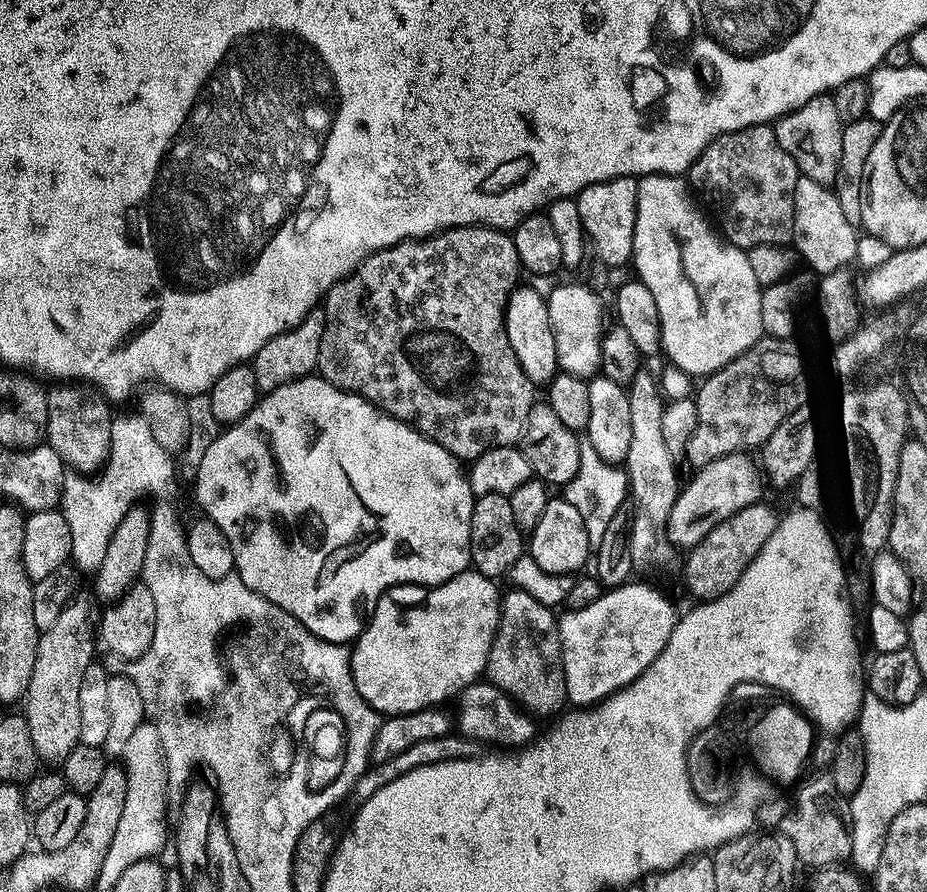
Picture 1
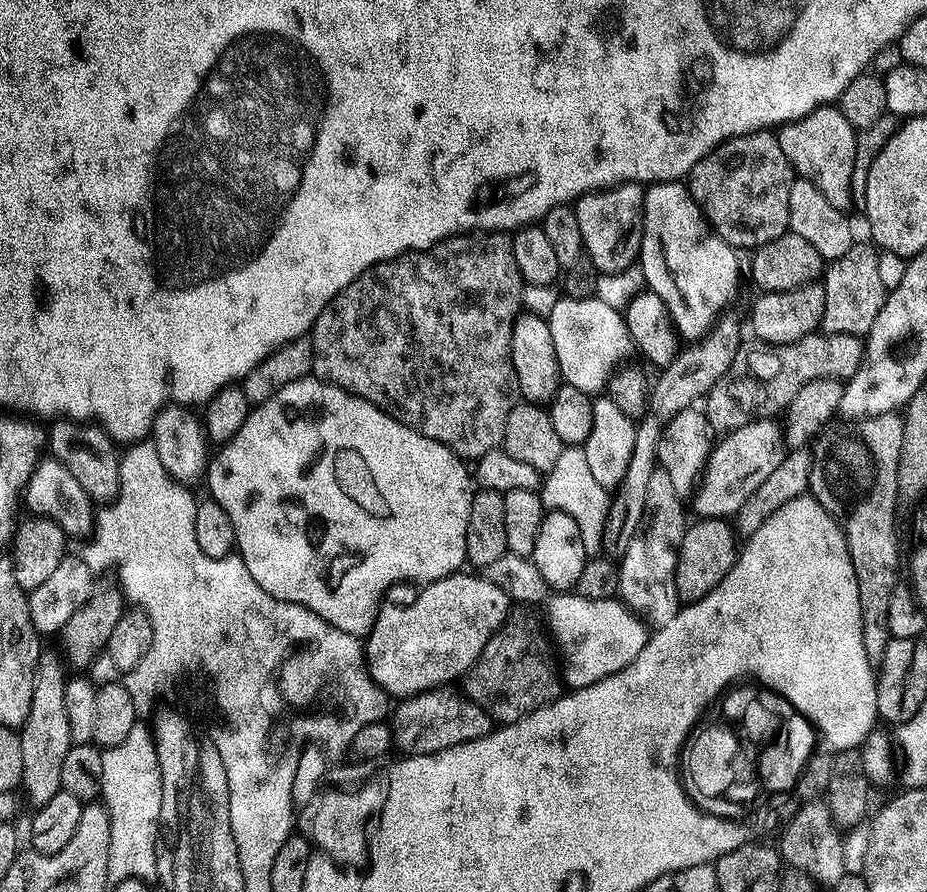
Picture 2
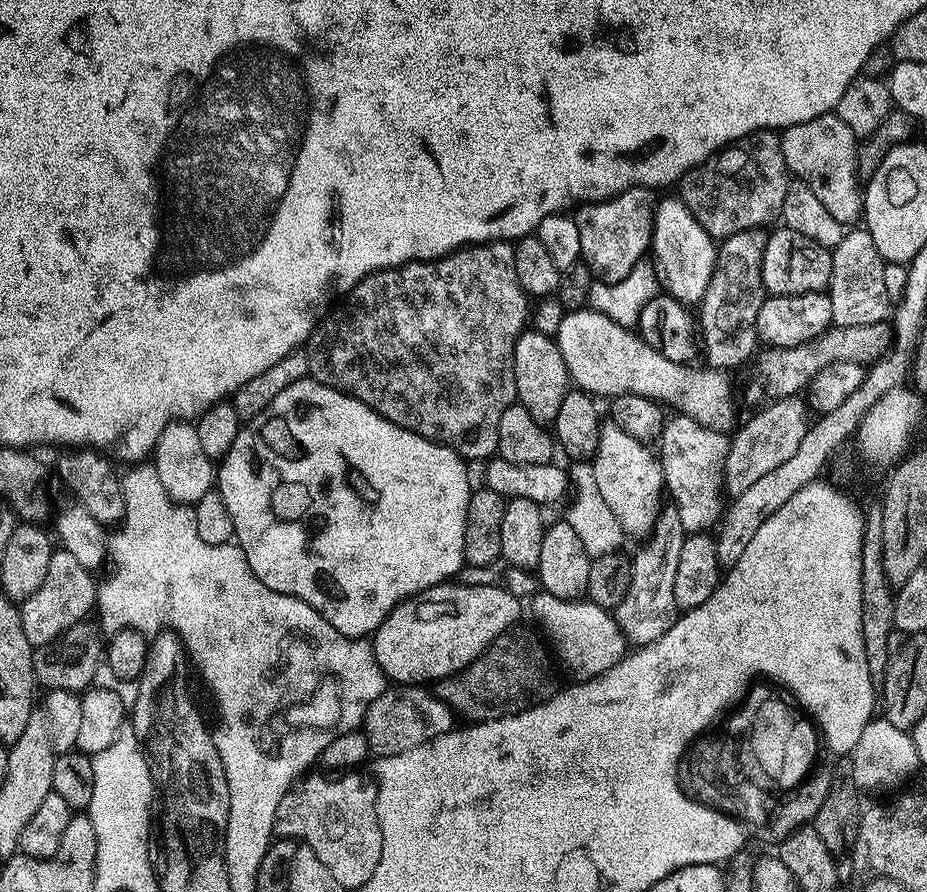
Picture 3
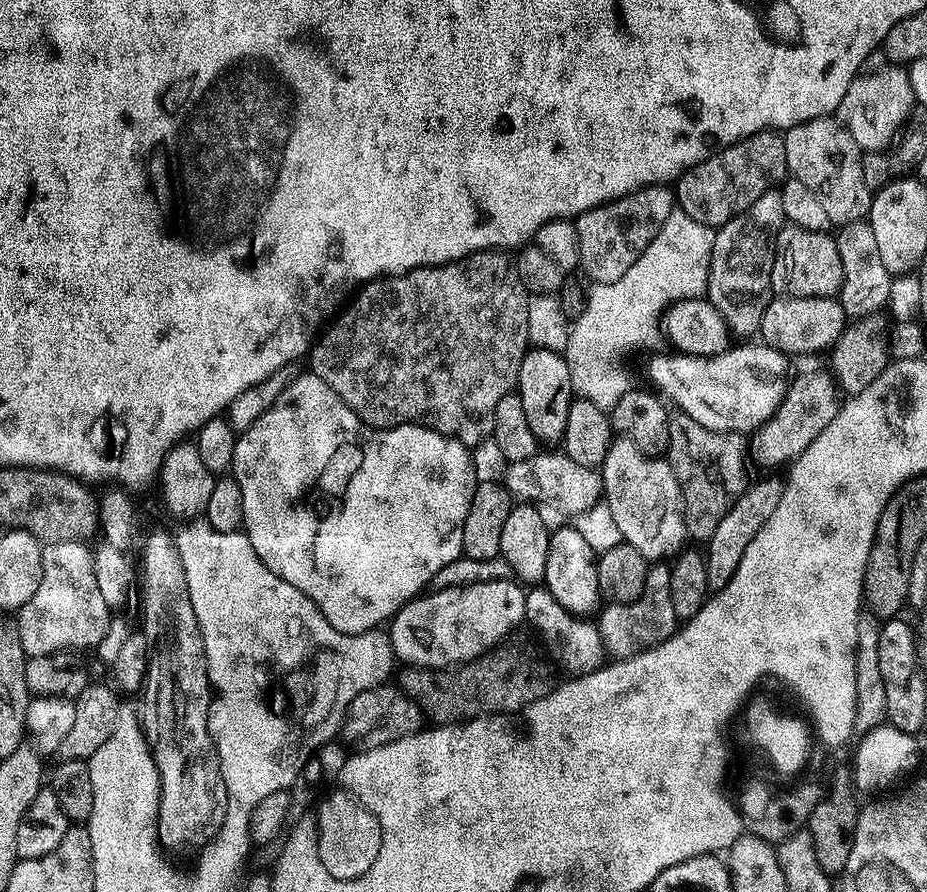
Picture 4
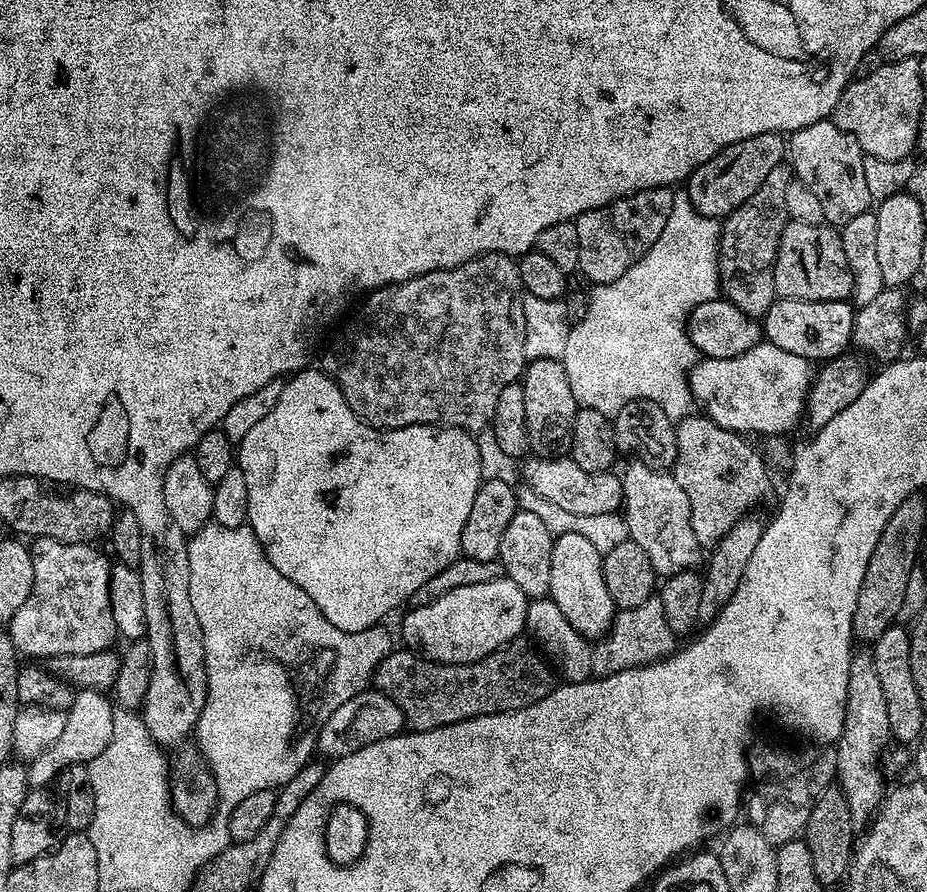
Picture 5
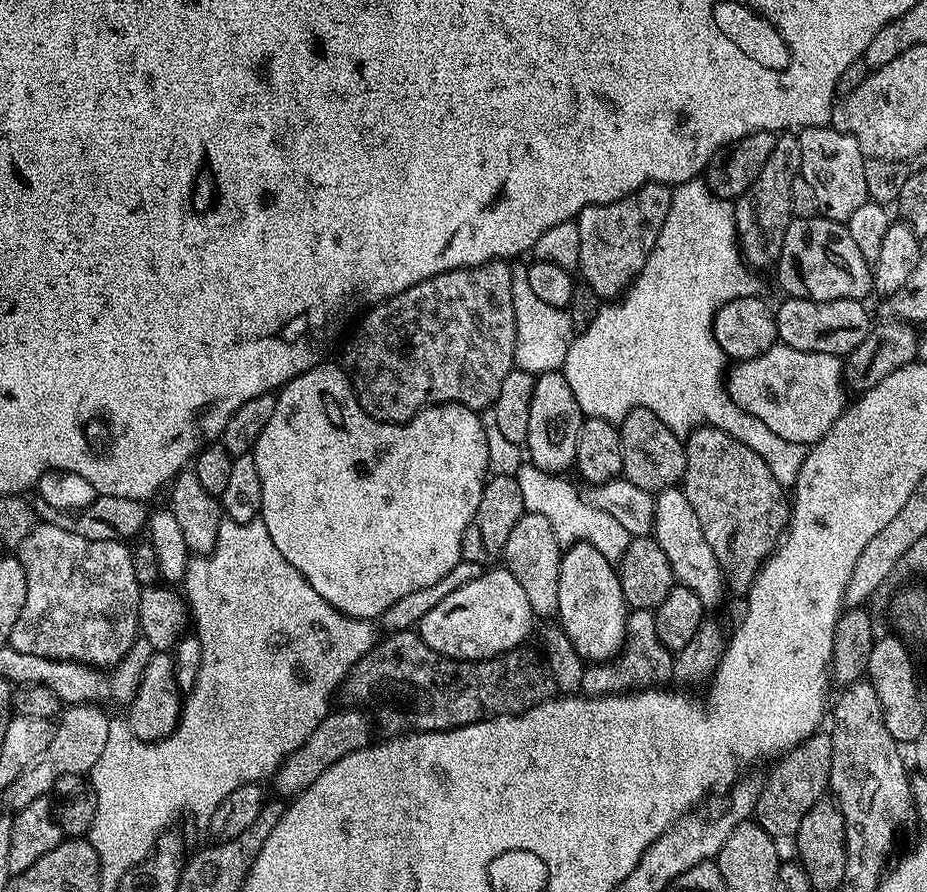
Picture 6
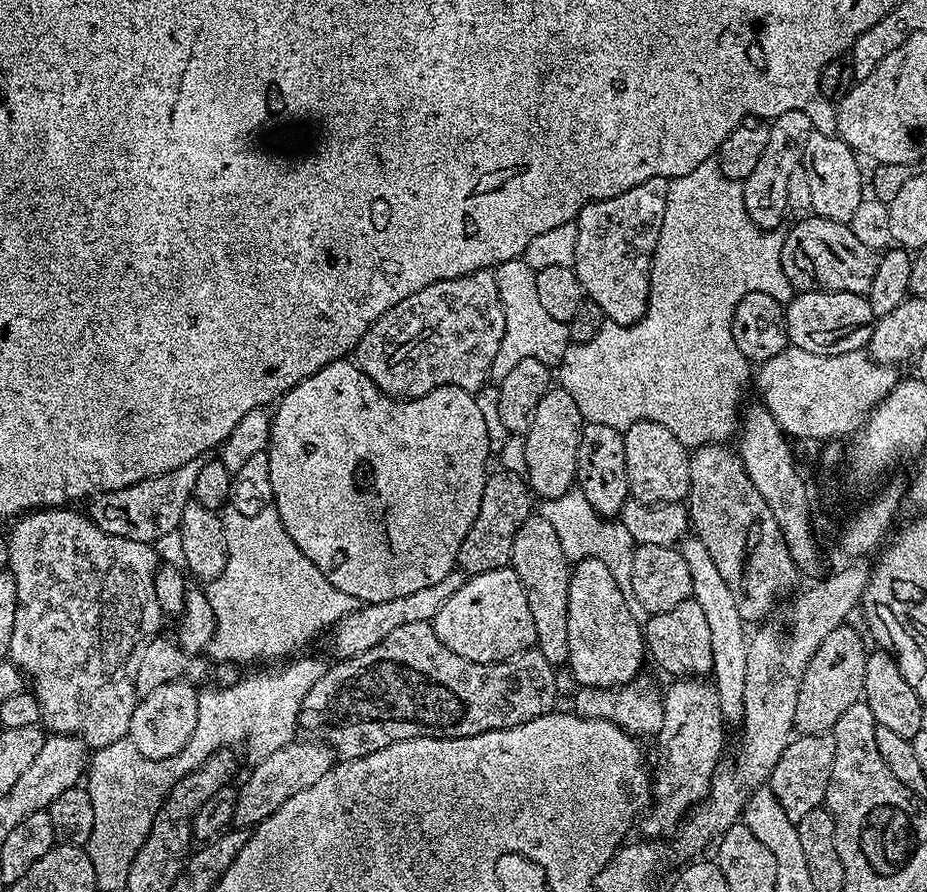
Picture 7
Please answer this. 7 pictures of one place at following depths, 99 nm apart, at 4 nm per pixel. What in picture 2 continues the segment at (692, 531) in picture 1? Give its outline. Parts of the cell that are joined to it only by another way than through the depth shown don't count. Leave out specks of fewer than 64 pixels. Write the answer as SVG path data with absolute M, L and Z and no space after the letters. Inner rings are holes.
M775 419L755 420L738 430L727 433L724 440L715 445L708 455L708 462L694 489L690 500L690 508L697 513L697 517L705 520L719 520L735 517L740 507L770 478L774 466L778 466L782 459L782 428Z

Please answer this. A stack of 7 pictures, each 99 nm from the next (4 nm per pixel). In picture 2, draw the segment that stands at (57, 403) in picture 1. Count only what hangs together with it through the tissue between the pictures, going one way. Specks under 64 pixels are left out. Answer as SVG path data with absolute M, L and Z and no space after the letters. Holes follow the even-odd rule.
M56 418L51 424L47 429L47 447L50 452L52 448L51 455L59 464L66 466L66 470L70 470L74 478L78 478L78 486L82 486L82 490L86 490L93 501L111 501L120 490L120 456L112 437L95 422Z

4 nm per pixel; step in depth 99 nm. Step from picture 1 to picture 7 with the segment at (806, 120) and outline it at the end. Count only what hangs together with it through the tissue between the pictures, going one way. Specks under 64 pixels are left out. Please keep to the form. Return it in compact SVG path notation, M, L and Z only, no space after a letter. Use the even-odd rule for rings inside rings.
M813 131L806 142L804 151L806 167L810 174L814 202L811 211L824 219L847 224L854 218L854 210L858 210L858 202L866 199L866 176L860 173L861 157L852 151L852 147L839 135L827 136Z

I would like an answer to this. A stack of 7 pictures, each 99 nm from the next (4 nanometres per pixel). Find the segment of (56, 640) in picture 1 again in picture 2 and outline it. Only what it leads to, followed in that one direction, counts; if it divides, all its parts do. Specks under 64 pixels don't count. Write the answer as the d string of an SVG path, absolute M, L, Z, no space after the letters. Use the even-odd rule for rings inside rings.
M41 651L40 663L36 665L34 674L34 698L30 702L30 714L19 729L22 742L22 770L24 778L22 786L30 791L37 805L50 802L54 794L62 791L62 758L66 758L66 750L74 743L70 732L70 718L66 714L66 688L70 679L64 673L64 664L56 652Z

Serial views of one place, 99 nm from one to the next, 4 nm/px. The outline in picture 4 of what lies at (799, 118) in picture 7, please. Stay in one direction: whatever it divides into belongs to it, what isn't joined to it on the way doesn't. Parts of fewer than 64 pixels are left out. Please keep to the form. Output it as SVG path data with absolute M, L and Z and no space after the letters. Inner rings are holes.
M770 190L744 215L715 229L706 299L724 319L724 325L733 337L752 338L759 333L762 314L766 314L766 306L774 298L771 266L775 260L776 239L785 225L779 191Z

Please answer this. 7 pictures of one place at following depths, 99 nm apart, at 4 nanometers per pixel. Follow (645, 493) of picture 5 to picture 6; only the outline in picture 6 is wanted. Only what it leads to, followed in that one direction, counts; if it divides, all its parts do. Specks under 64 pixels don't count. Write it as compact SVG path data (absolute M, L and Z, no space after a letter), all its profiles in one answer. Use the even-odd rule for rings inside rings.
M679 487L666 488L654 496L656 509L651 535L662 546L666 554L666 562L670 562L672 579L681 588L694 590L698 598L706 606L716 604L726 592L726 577L721 569L714 550L710 550L710 542L706 542L706 534L702 534L702 526L698 523L698 514L694 514L694 506L686 498Z

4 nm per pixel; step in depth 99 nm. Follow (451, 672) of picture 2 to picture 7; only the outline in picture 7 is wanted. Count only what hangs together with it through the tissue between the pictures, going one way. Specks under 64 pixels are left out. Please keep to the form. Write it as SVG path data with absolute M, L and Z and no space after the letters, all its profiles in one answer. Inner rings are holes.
M511 566L468 576L463 586L447 599L446 606L438 610L438 614L430 623L442 646L450 646L454 654L462 654L462 658L470 658L470 662L493 664L499 660L508 660L533 647L536 642L534 614L530 610L530 602L526 602L526 590Z

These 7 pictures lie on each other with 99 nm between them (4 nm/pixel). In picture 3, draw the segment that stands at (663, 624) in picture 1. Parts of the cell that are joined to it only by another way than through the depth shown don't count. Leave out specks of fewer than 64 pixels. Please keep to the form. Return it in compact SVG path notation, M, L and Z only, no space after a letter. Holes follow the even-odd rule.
M540 590L531 597L532 616L544 627L543 635L551 651L573 672L573 677L589 680L600 676L626 655L626 641L609 609L593 604L587 598L567 600Z

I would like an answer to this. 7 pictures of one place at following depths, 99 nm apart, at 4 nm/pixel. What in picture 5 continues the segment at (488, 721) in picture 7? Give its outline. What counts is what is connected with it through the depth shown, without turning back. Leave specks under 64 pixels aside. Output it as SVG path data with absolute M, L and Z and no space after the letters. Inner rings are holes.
M520 643L506 644L491 652L486 658L469 664L438 664L416 650L404 650L408 652L393 650L376 668L374 688L377 692L386 693L396 703L402 710L405 725L413 732L434 730L470 718L489 716L499 712L516 712L520 708L546 698L546 694L550 694L558 683L549 661L531 643L528 643L529 645Z

